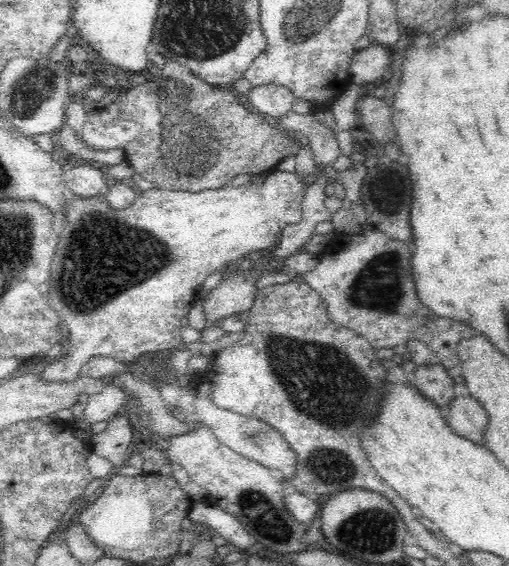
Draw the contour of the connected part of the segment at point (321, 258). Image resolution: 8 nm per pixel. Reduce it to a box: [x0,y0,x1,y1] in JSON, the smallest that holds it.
[294,227,476,372]

